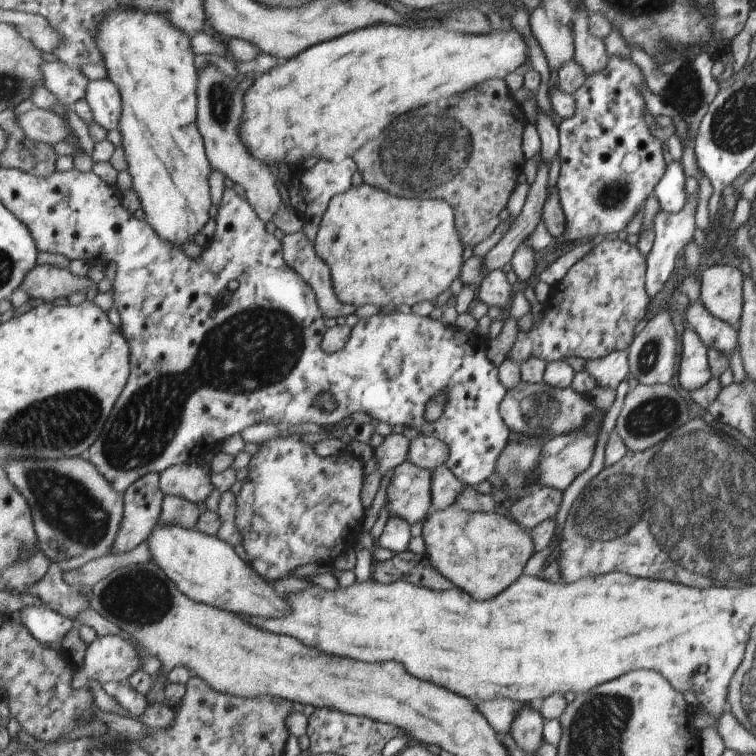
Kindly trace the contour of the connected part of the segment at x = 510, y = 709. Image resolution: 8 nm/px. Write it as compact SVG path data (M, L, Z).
M491 700L491 702L477 702L475 710L484 716L492 729L499 735L509 735L509 726L513 718L517 718L519 708L531 708L525 702L509 702L509 700Z

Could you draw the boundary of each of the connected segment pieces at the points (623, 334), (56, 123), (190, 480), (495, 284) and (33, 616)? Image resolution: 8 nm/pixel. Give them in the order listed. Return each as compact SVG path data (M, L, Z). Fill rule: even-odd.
M607 237L570 266L563 278L549 288L549 299L542 304L541 319L527 332L517 330L516 339L505 358L523 364L529 358L543 362L577 357L593 360L615 350L626 350L633 328L645 314L645 270L647 260L636 246L615 237Z
M35 106L32 110L19 115L17 122L28 138L49 145L67 141L67 138L73 134L69 122L63 116L41 107Z
M196 462L169 466L159 474L159 486L164 495L179 496L200 506L213 488L208 468Z
M494 269L477 286L476 296L488 306L495 306L506 313L512 298L511 285L501 269Z
M42 603L23 608L21 620L23 620L22 626L31 632L33 638L47 644L61 642L67 636L67 632L78 627L71 618L65 618Z

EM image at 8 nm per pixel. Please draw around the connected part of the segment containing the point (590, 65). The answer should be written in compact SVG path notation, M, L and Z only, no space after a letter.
M574 4L574 6L576 9L572 21L574 45L572 58L581 64L581 70L585 72L585 77L587 77L601 72L607 64L608 57L603 38L595 38L595 34L591 34L591 30L589 30L590 13L579 4Z

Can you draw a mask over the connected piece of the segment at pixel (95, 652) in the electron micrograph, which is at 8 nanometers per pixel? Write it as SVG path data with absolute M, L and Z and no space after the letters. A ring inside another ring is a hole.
M100 636L86 648L83 666L77 669L72 686L80 690L90 680L101 685L126 682L135 670L142 668L141 656L133 642L121 636Z

